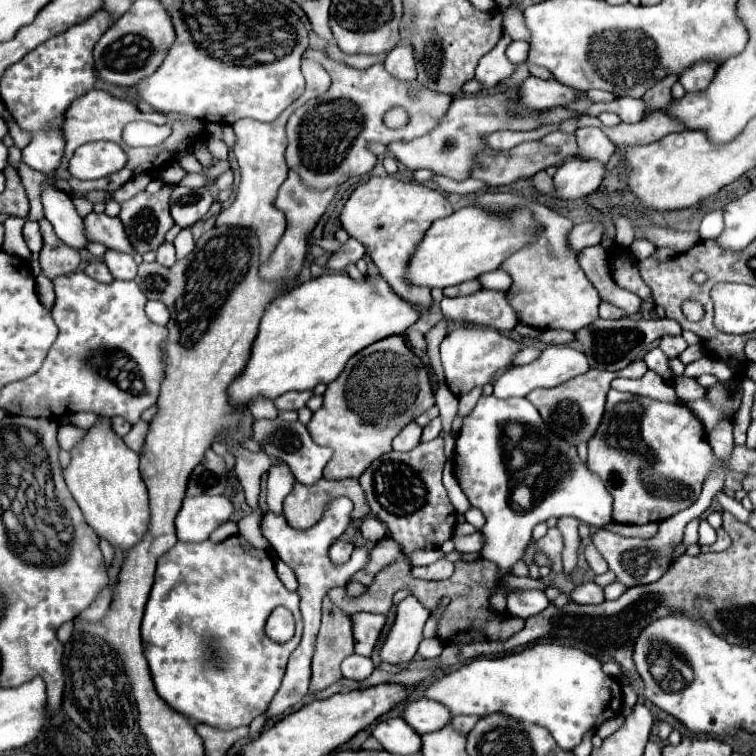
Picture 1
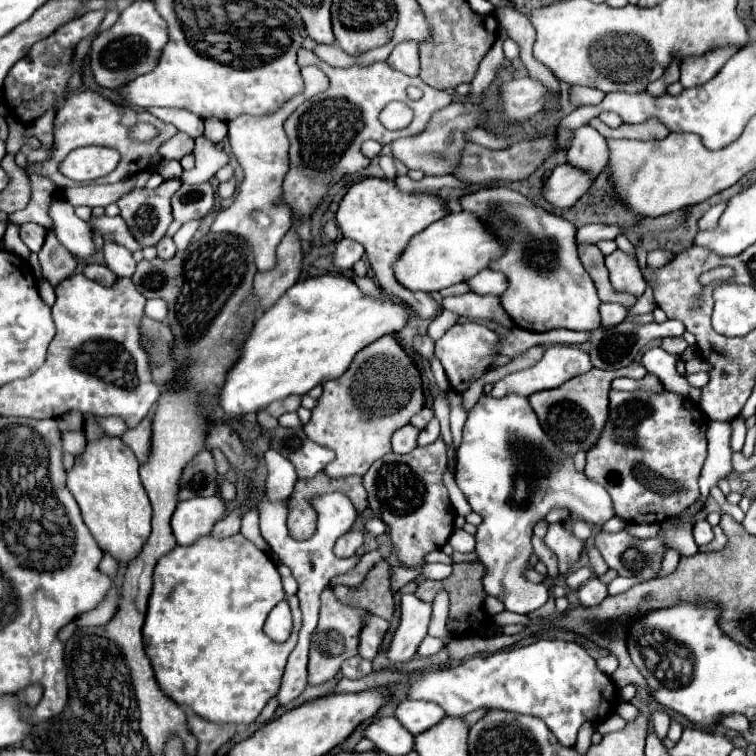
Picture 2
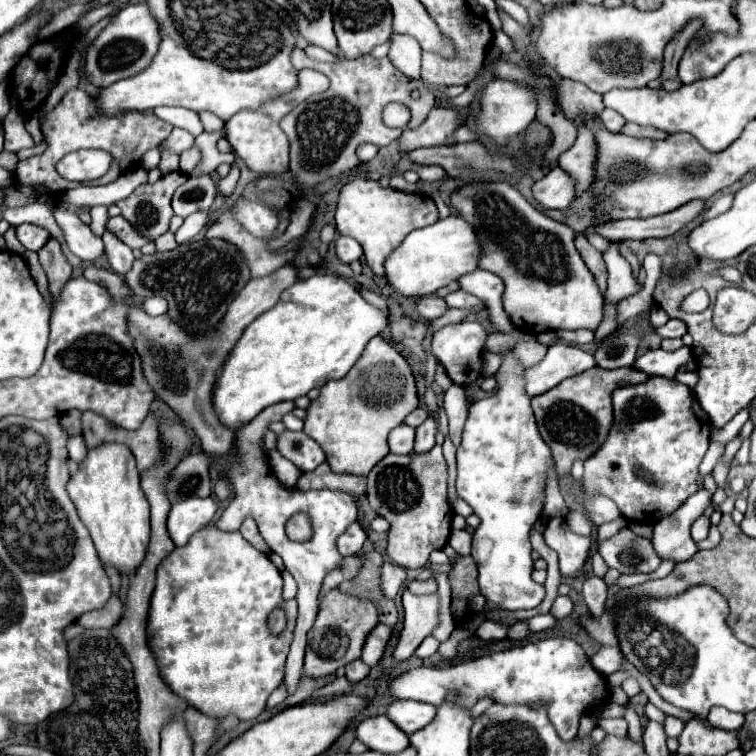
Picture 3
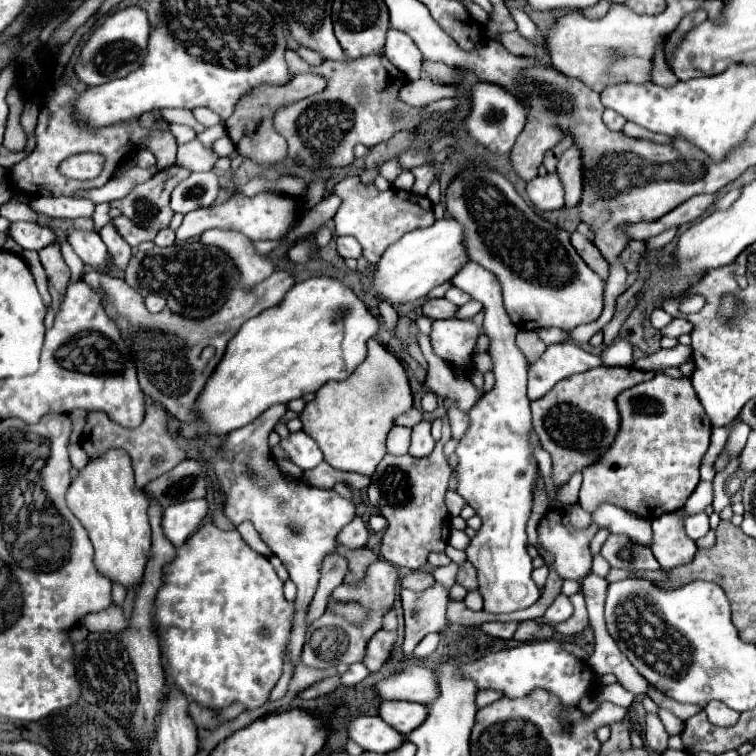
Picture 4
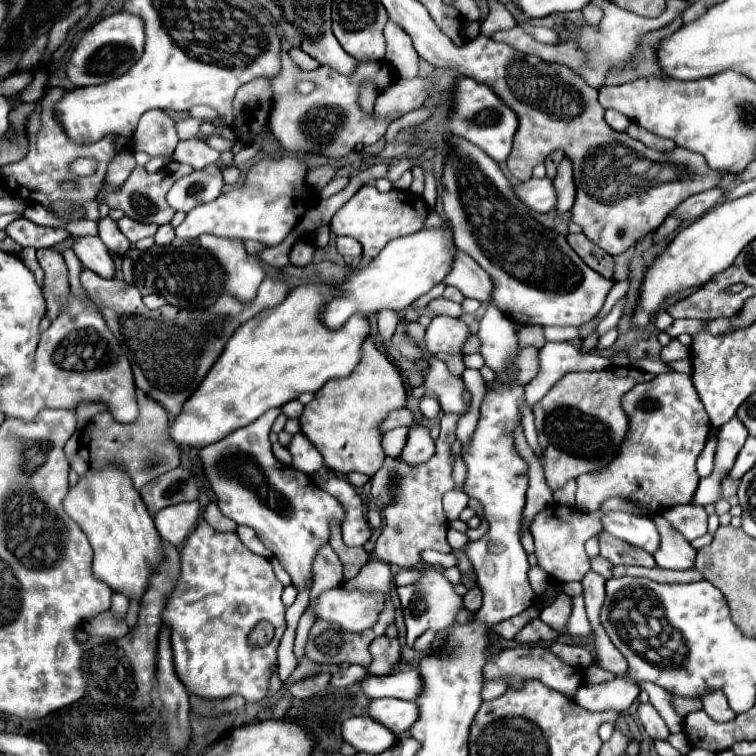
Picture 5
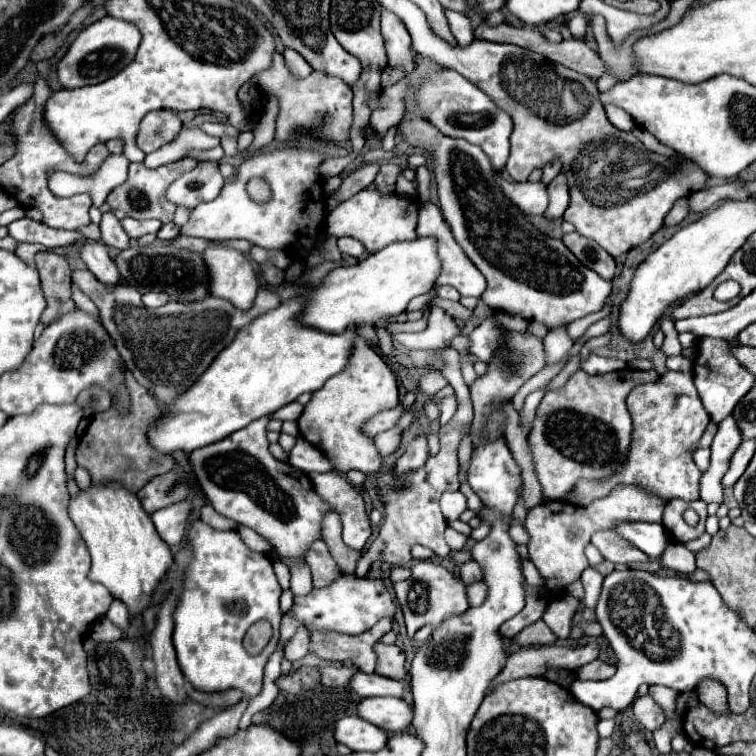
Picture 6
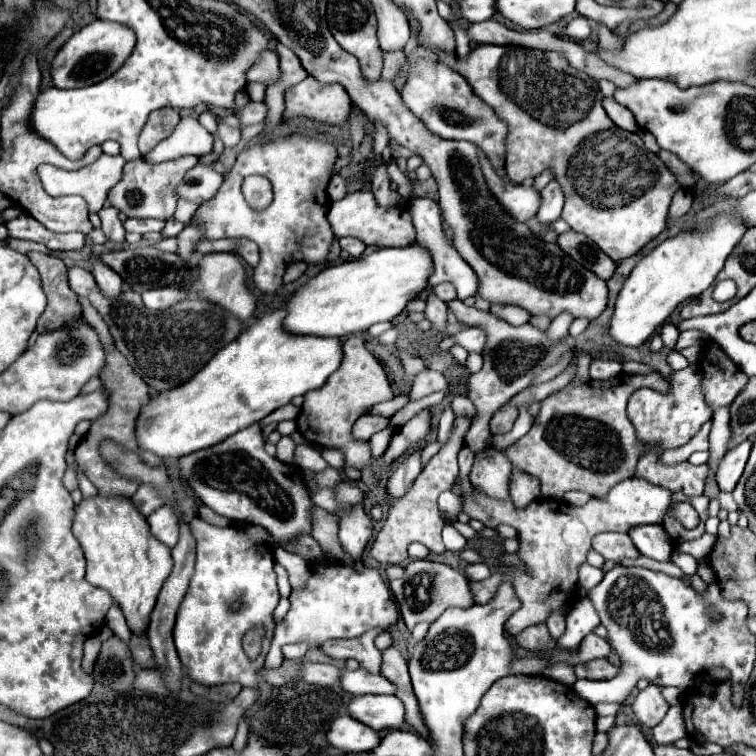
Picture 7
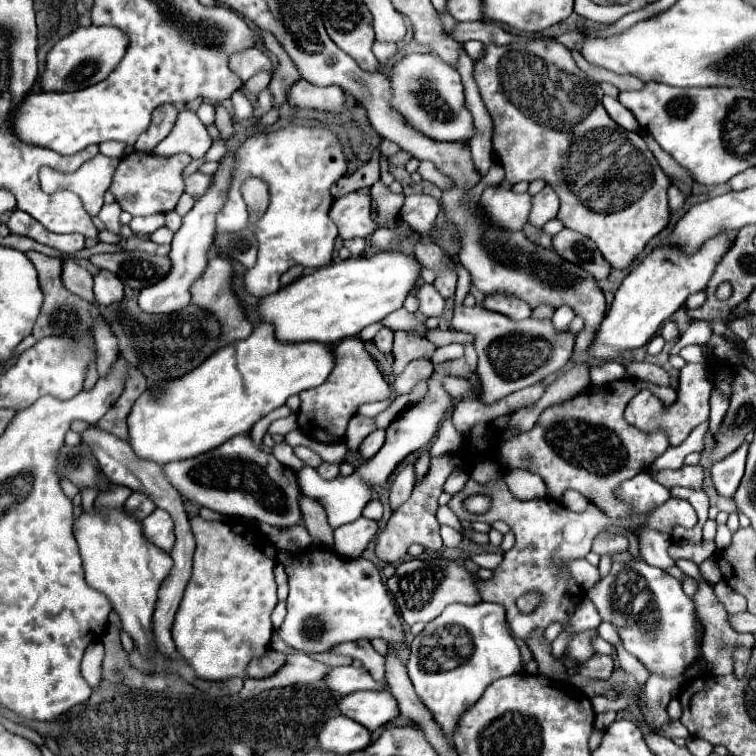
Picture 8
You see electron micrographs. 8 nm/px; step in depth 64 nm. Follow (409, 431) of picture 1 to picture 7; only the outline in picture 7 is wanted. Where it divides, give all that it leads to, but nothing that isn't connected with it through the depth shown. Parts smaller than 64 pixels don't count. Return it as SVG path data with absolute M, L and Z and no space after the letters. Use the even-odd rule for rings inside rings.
M388 426L386 430L376 432L376 436L370 438L370 444L372 444L372 456L374 456L374 458L380 458L380 456L388 450L388 444L390 444L394 432L396 432L396 430L394 430L392 426Z

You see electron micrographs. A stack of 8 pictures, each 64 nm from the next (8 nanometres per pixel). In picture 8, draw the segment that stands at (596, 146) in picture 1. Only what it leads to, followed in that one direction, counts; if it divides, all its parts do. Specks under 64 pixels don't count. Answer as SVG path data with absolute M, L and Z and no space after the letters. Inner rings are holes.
M546 184L544 190L532 198L532 212L530 212L528 222L542 228L548 220L556 218L558 210L560 210L560 198L552 190L552 186Z

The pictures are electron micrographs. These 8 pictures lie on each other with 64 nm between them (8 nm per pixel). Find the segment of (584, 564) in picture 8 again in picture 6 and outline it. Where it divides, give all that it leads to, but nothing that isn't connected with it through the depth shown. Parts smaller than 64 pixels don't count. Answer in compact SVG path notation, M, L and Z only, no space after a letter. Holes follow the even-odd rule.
M586 568L584 574L582 574L582 584L584 584L584 606L588 610L596 610L596 604L598 604L598 598L600 598L600 590L602 590L602 582L604 582L604 576L600 572L596 572L594 568Z

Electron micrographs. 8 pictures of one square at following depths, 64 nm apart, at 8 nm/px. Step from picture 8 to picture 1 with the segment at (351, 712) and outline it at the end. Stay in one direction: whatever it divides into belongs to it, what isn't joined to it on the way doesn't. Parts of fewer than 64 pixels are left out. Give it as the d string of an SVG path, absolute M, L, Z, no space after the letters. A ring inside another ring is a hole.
M420 698L406 706L404 720L408 720L408 724L412 728L416 728L416 732L428 734L428 732L436 732L436 730L444 728L446 724L450 724L452 714L444 704L440 704L436 700Z

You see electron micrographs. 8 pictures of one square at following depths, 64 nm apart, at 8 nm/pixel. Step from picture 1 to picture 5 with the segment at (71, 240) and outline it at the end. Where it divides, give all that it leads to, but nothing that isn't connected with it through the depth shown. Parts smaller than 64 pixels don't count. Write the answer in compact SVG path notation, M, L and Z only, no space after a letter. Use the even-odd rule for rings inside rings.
M76 236L74 244L72 244L76 256L80 258L80 262L100 274L102 278L112 278L114 276L114 262L112 256L108 252L108 248L104 246L104 242L98 236Z

